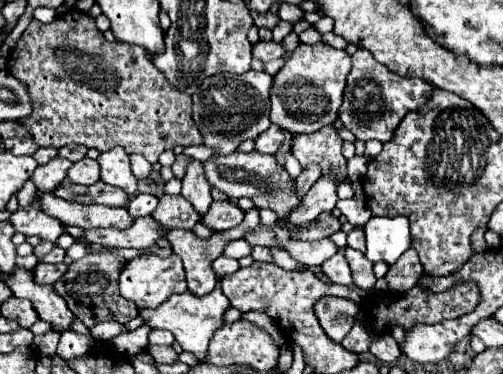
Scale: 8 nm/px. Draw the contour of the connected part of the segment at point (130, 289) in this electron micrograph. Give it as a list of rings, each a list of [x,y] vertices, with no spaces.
[[[144,250],[138,256],[124,262],[124,266],[120,270],[120,278],[118,278],[120,296],[134,302],[138,308],[156,308],[164,300],[168,300],[168,296],[180,294],[186,290],[188,288],[186,288],[186,278],[184,278],[184,266],[182,266],[180,256],[176,256],[176,254],[158,256],[154,252]]]

